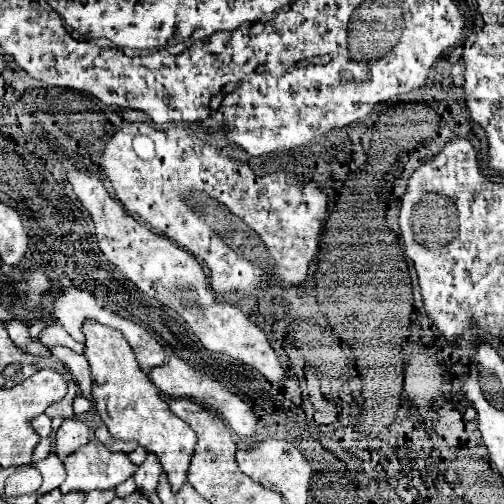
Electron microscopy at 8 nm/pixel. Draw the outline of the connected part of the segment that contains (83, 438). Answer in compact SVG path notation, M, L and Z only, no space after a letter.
M64 420L60 430L56 432L56 456L64 462L68 456L72 456L80 446L88 444L92 438L90 428L80 420Z

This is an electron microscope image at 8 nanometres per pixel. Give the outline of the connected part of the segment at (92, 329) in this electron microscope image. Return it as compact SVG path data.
M86 320L84 334L84 354L92 370L92 396L100 418L114 438L136 440L148 452L154 452L160 458L164 472L168 474L172 492L178 492L188 482L188 468L196 446L196 432L192 432L192 428L168 408L168 402L140 370L130 344L118 330L102 326L94 320Z

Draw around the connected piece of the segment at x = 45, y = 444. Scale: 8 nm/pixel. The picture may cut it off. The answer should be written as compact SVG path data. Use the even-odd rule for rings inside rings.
M42 438L40 444L38 444L38 448L36 448L34 454L32 454L32 460L34 460L34 462L44 460L50 452L52 452L52 440L50 440L50 438Z

